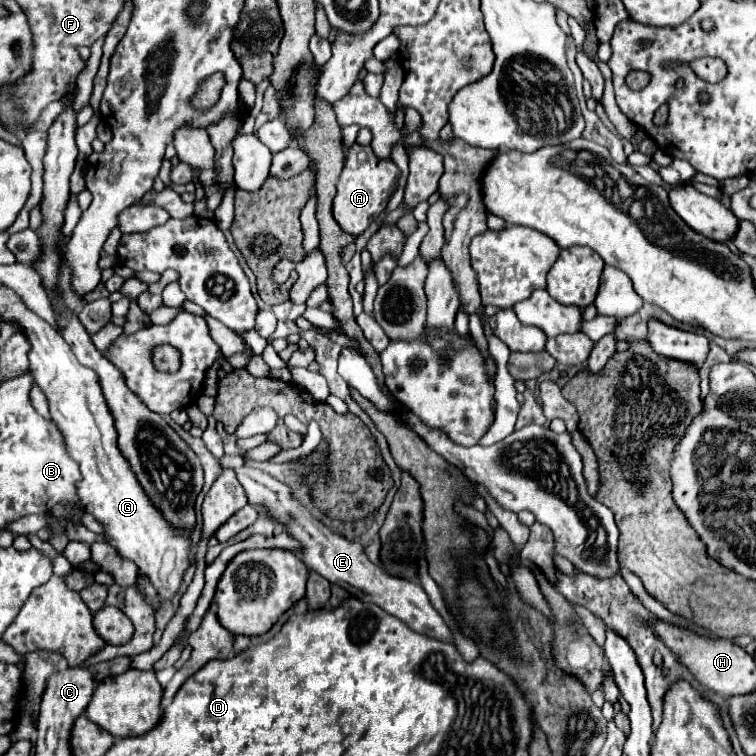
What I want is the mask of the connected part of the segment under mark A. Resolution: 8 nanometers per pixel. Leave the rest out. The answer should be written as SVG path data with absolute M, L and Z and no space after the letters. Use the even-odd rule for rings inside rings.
M350 146L338 180L338 194L334 198L334 218L340 228L352 236L360 236L386 208L388 200L398 188L398 178L400 170L392 160L378 160L370 146Z

